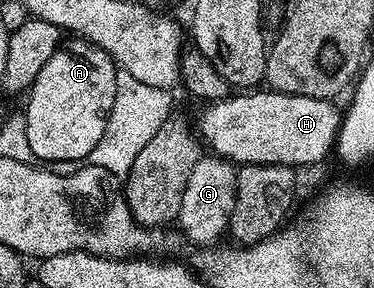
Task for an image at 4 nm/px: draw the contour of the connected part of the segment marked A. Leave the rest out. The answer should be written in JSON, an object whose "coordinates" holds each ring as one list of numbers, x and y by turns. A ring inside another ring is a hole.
{"coordinates":[[81,38,69,42,70,45,59,47,58,52,44,62,44,70,36,74,34,85,25,97,28,146,32,146,32,154,38,162,85,161,100,142,112,102,116,102,119,69,114,59,97,44,88,44]]}

